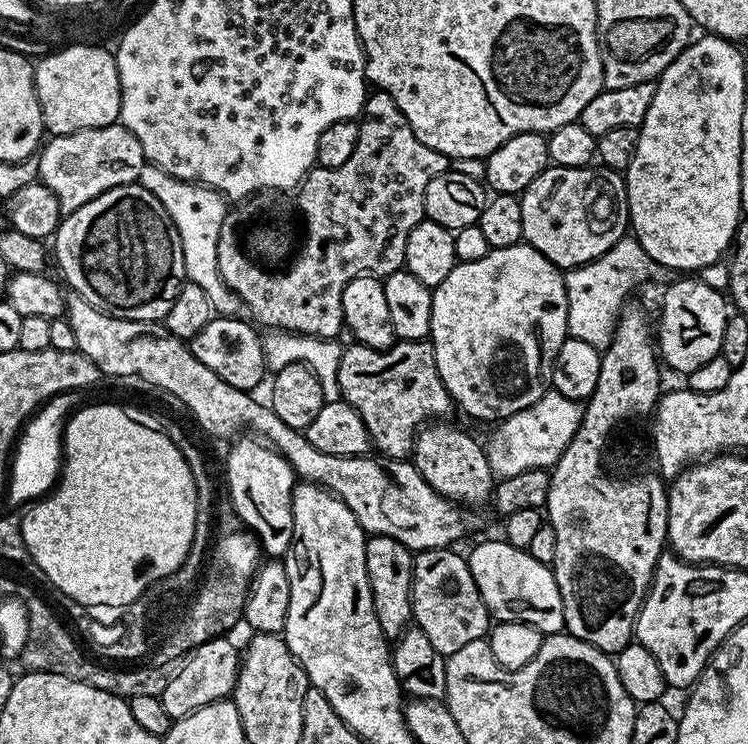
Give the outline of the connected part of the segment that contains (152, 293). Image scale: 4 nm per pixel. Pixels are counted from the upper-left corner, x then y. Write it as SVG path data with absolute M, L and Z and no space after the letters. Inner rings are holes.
M138 182L127 184L126 186L114 186L114 190L106 190L102 194L98 194L98 198L94 198L82 206L78 206L78 210L67 213L56 228L54 243L56 243L56 252L54 248L54 264L60 267L60 272L64 275L65 281L63 280L63 283L69 289L72 287L71 291L75 295L86 298L86 302L90 302L90 306L94 306L114 318L146 320L149 322L163 321L164 316L170 310L170 306L174 306L174 298L178 298L178 290L186 282L182 238L176 232L176 227L170 218L170 214L166 214L166 206L162 206L162 202L158 202L158 198L154 198L154 194L150 194L150 190L146 190Z

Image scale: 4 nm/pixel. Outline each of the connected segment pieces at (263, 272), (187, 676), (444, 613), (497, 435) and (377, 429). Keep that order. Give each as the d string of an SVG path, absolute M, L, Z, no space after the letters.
M388 92L367 93L358 123L358 146L354 146L354 154L337 168L313 167L295 189L296 197L282 205L276 216L264 216L262 209L248 202L240 206L245 208L229 211L224 217L218 240L220 277L236 293L246 312L248 308L247 315L257 325L265 324L265 329L317 336L320 340L336 339L344 328L342 294L348 283L359 276L383 278L405 267L410 230L425 219L426 186L438 174L449 171L449 157L430 150L430 146L417 138Z
M217 638L198 646L184 660L182 674L178 674L178 678L174 678L174 682L170 682L170 686L166 686L160 695L162 706L166 706L166 714L170 714L172 721L181 720L210 702L229 699L236 691L241 659L241 649L236 649L228 638Z
M455 547L431 548L425 552L415 553L412 561L412 619L415 627L430 638L434 650L438 654L450 657L469 642L482 640L490 631L490 613L486 602L482 602L482 594L478 594L478 582L474 582L474 574L470 574L470 566L463 555L456 553Z
M548 390L526 410L518 410L513 416L499 421L493 427L496 429L492 432L492 438L486 442L493 477L507 478L531 468L551 469L580 428L584 407L579 400L571 400L554 390Z
M406 340L383 350L367 348L364 344L357 343L345 348L340 364L336 366L336 387L339 395L347 400L349 406L362 418L371 447L377 448L375 451L381 457L390 460L411 457L420 429L437 418L447 417L444 415L454 408L452 395L446 390L438 374L436 355L428 340Z

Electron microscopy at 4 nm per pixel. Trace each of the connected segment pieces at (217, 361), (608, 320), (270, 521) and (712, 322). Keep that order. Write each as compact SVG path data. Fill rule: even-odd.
M217 315L190 341L190 347L194 358L198 358L202 366L214 370L222 382L243 392L252 392L263 382L264 372L269 371L269 366L264 357L261 333L256 333L257 329L247 319L240 319L236 316Z
M626 234L606 254L602 254L596 260L585 264L579 264L576 268L567 269L564 272L564 285L566 286L566 302L568 303L568 334L571 339L586 342L591 348L603 350L612 340L616 324L620 321L620 308L625 300L633 295L632 287L640 284L652 271L657 271L658 265L652 261L650 254L642 250L642 246L636 241L635 235Z
M240 438L228 452L228 492L236 512L256 532L260 544L272 558L280 558L291 549L294 534L292 517L292 489L298 483L290 462L275 448L259 439ZM284 552L284 553L283 553Z
M700 278L680 279L684 280L674 281L665 290L664 301L660 304L658 356L667 367L669 364L674 371L687 374L720 354L722 330L726 330L730 304L723 291L720 293L718 289L696 280Z

